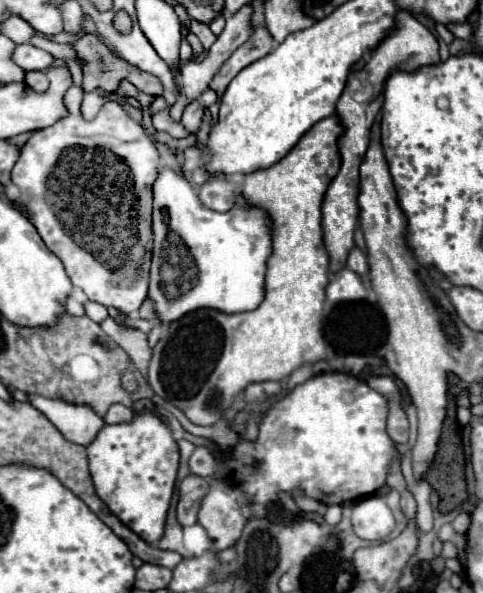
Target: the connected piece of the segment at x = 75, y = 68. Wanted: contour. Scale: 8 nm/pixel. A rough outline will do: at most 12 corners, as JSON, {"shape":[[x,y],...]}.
{"shape":[[40,35],[30,43],[64,60],[73,83],[82,86],[82,68],[70,44],[58,44]]}

